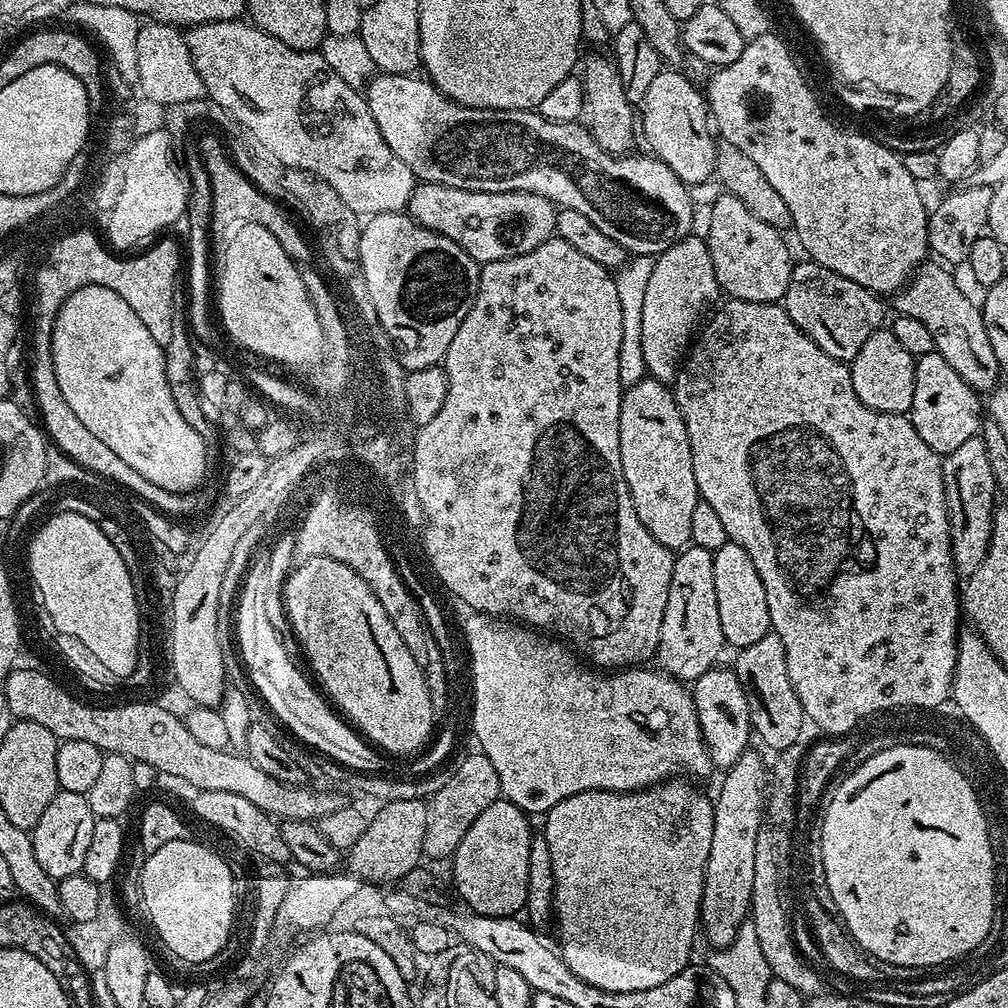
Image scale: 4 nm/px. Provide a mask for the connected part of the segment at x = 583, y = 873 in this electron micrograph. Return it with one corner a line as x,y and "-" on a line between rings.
673,778
662,784
653,784
650,788
641,788
639,792
583,792
558,802
558,806
551,808
543,817
542,835
546,838
546,846
550,846
550,862
554,866
554,928
556,924
560,931
558,951
566,966
570,966
570,970
574,970
582,982
590,982
590,986
598,986
598,990
611,992
650,990
650,986
662,986
662,982
670,982
670,978
687,968
693,959
692,943
696,936
698,940
698,929
701,927
704,867
710,858
710,841
714,838
714,804
692,784
695,783
684,778

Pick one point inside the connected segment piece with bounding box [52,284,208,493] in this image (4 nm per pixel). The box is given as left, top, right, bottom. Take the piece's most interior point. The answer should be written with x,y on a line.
105,347

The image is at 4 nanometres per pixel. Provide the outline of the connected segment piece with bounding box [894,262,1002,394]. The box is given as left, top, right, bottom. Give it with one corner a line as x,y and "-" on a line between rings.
922,263
908,283
900,291
895,293
895,311
902,316
918,318
918,322
922,322
922,326
926,326
926,330
930,330
930,338
934,338
935,351
940,352
942,358
946,358
946,362
950,362
950,366
954,366
954,370
961,376
962,382
966,382
966,386
973,388
977,394
988,394
994,387
1001,383
1002,373
998,358
994,358
994,346
990,346
990,334
986,334
986,322
984,321
981,305
977,301
975,304
956,285
955,278
948,273
951,271
943,263
930,263

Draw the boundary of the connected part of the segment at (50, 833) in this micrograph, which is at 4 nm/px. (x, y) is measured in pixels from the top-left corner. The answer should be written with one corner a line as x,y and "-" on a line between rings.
57,791
56,797
46,806
42,818
30,829
34,854
46,874
57,882
67,876
78,876
84,871
86,849
90,847
90,838
94,831
96,815
90,810
87,795
82,792

